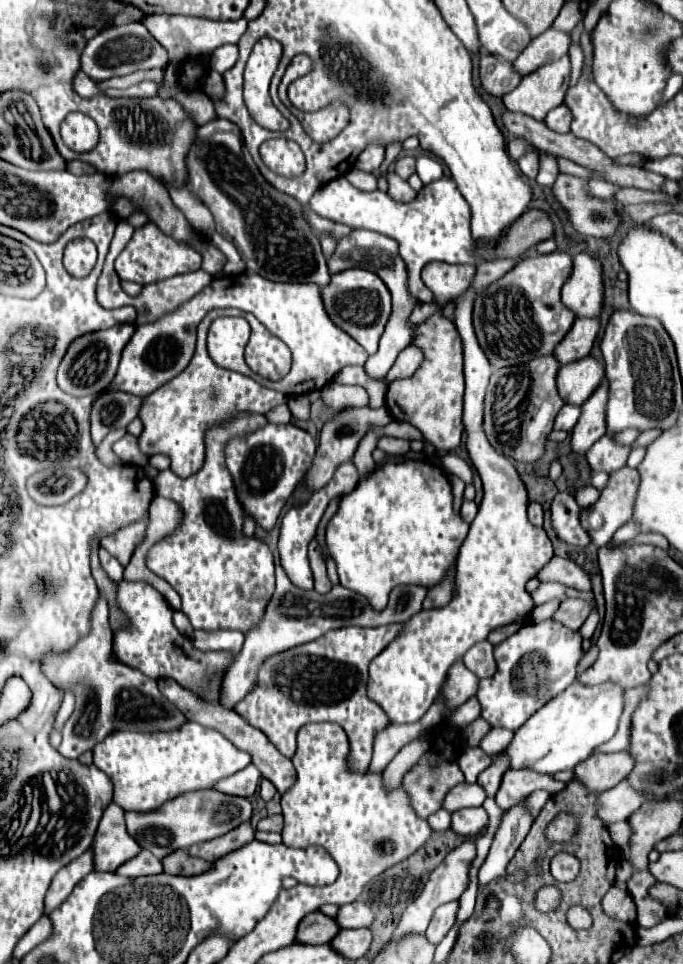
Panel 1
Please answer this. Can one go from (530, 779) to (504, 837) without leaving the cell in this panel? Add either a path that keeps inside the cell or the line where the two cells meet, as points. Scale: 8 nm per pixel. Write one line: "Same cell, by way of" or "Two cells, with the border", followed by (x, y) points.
Two cells, with the border (503, 812), (508, 811), (511, 807), (514, 807), (517, 803), (519, 803), (521, 799), (528, 798)

